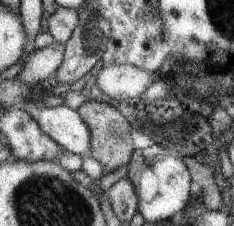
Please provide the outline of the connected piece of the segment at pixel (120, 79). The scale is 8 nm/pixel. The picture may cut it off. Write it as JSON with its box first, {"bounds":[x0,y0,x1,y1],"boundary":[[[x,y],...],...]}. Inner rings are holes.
{"bounds":[97,64,163,100],"boundary":[[[106,64],[99,70],[97,86],[113,100],[131,100],[141,96],[153,82],[163,76],[163,70],[147,72],[133,65]]]}

